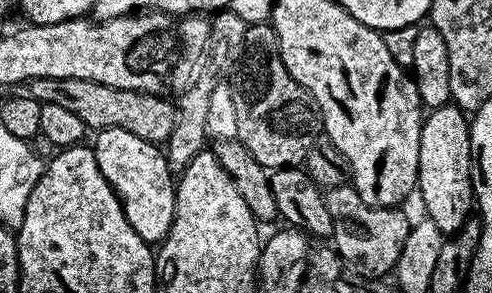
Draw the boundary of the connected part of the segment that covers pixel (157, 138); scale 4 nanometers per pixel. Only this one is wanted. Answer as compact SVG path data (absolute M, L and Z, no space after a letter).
M36 79L29 82L28 93L44 105L56 103L65 107L71 115L84 119L87 130L120 127L124 131L132 131L132 135L140 135L140 139L155 143L164 143L170 138L176 120L175 106L165 97L108 87L88 79Z

